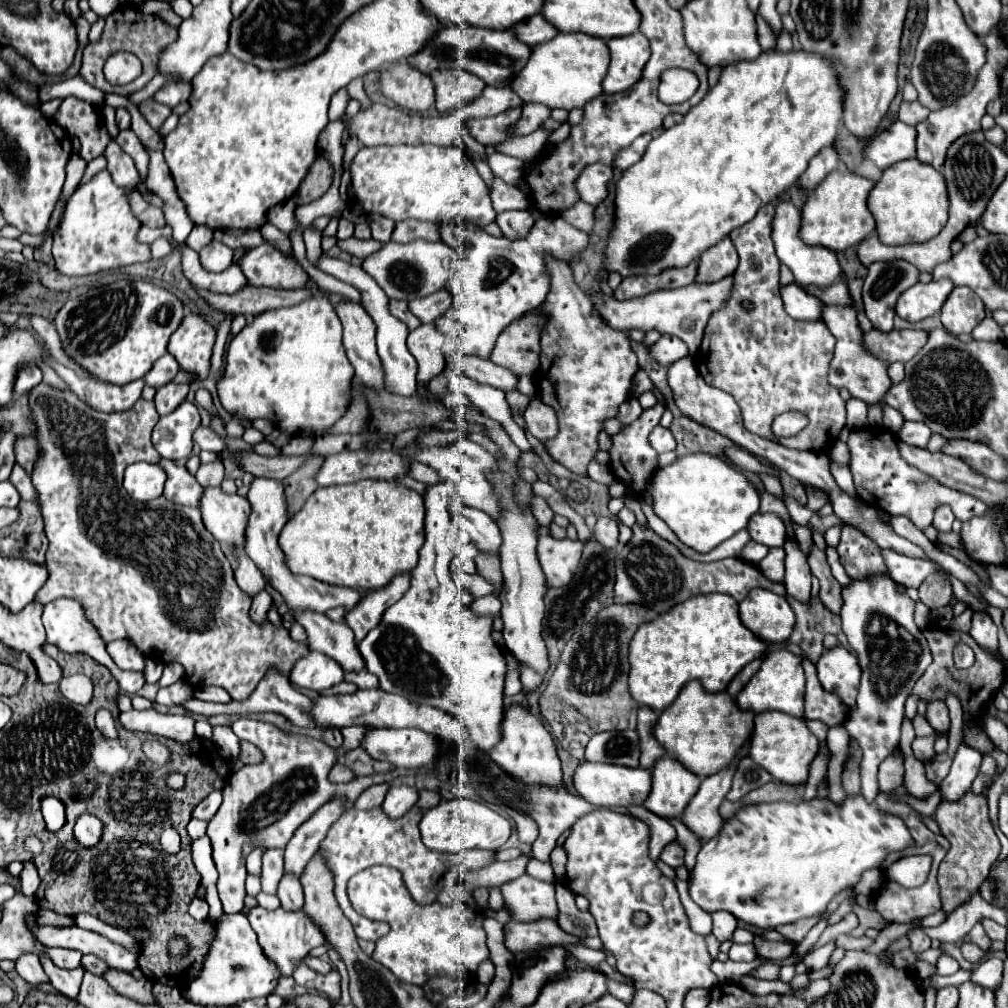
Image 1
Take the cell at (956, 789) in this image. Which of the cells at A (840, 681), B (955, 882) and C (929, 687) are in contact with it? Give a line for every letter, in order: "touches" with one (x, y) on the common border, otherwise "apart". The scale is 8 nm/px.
A: apart
B: touches (957, 801)
C: touches (971, 748)

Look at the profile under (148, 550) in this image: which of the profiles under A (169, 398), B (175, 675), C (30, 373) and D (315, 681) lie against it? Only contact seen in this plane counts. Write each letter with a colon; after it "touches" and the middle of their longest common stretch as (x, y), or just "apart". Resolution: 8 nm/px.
A: touches (156, 409)
B: touches (181, 665)
C: touches (32, 387)
D: touches (296, 661)

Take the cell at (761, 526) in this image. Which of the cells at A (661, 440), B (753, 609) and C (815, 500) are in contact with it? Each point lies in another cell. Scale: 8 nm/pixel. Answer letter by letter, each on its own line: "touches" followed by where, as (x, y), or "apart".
A: apart
B: apart
C: apart

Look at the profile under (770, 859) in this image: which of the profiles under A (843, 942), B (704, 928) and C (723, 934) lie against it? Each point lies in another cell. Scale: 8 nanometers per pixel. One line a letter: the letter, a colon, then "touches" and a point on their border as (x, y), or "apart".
A: apart
B: touches (694, 901)
C: touches (727, 913)

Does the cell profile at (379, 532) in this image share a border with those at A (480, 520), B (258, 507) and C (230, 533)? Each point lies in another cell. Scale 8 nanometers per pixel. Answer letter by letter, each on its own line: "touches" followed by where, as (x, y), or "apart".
A: apart
B: touches (306, 575)
C: apart

